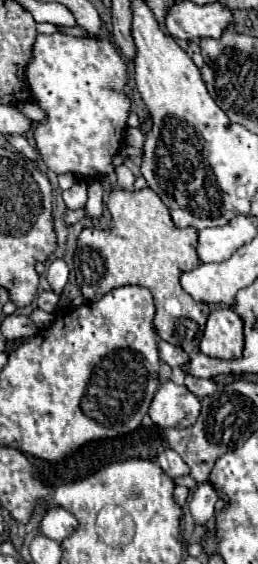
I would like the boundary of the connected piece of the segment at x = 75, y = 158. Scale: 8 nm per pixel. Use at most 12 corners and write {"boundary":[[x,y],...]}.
{"boundary":[[37,35],[25,67],[47,169],[103,179],[125,145],[109,39]]}

